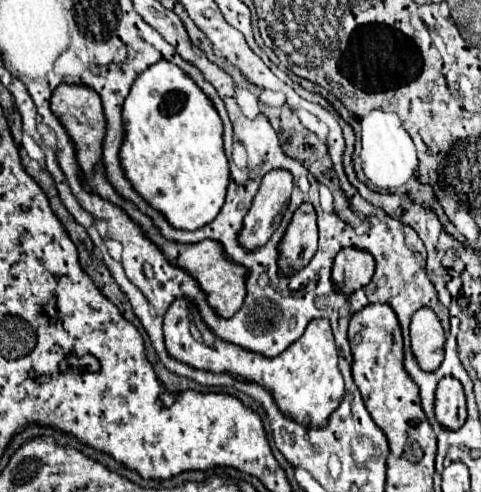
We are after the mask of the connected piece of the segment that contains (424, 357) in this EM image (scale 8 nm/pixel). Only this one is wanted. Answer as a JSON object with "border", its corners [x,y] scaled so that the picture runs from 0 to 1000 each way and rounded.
{"border":[[[873,624],[857,640],[852,661],[852,689],[857,689],[857,713],[865,722],[869,742],[886,754],[911,750],[923,726],[923,669],[915,648],[894,624]]]}

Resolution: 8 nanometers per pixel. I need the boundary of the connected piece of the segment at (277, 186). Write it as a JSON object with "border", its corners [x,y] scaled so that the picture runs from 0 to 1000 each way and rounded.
{"border":[[[565,343],[545,360],[541,384],[511,437],[499,490],[511,506],[549,498],[586,449],[586,433],[599,425],[611,360],[599,343]]]}

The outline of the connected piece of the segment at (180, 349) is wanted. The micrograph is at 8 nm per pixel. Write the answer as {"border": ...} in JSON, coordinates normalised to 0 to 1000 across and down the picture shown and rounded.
{"border":[[[370,604],[341,640],[341,689],[349,722],[378,738],[449,758],[478,754],[499,770],[549,783],[570,803],[586,839],[595,839],[624,864],[678,864],[686,839],[707,823],[715,807],[715,770],[703,750],[703,709],[694,701],[686,652],[678,648],[644,652],[620,693],[595,705],[582,722],[553,726],[449,685],[420,652],[412,624],[391,604]]]}

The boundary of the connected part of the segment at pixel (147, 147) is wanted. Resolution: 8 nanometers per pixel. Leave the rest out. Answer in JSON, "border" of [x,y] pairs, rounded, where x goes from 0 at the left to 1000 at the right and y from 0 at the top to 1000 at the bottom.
{"border":[[[337,120],[287,152],[258,205],[254,242],[262,278],[249,303],[249,327],[279,384],[366,465],[407,470],[445,449],[466,417],[478,335],[466,311],[462,242],[437,197],[370,132]]]}

